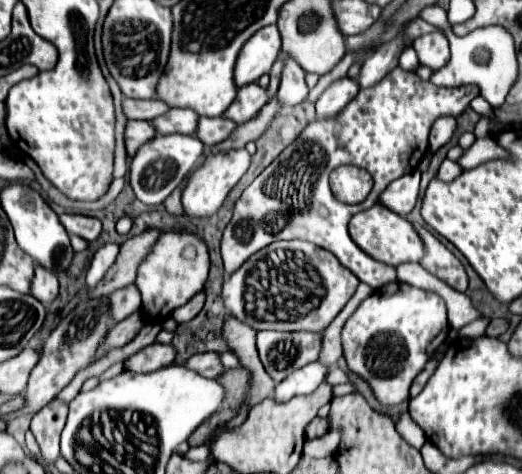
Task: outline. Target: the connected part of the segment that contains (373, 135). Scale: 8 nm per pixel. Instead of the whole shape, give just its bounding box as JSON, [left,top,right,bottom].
[221,68,479,288]

